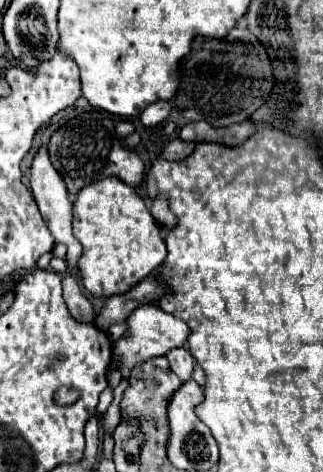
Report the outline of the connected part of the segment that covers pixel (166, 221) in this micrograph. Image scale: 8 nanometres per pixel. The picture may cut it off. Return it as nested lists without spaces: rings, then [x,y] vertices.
[[[161,194],[153,200],[153,206],[151,206],[151,216],[155,218],[155,222],[159,222],[165,230],[173,230],[177,226],[177,218],[173,216],[173,212],[169,210],[169,202],[167,202],[167,196]]]

